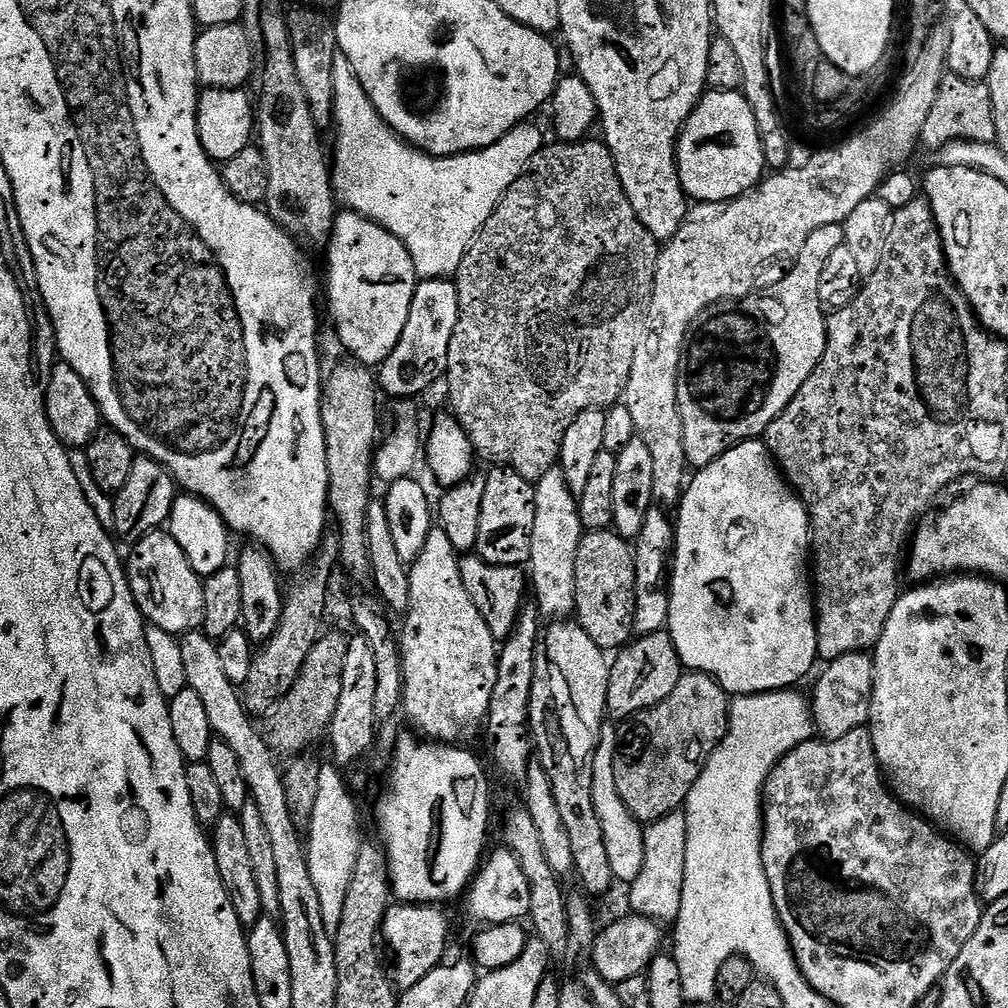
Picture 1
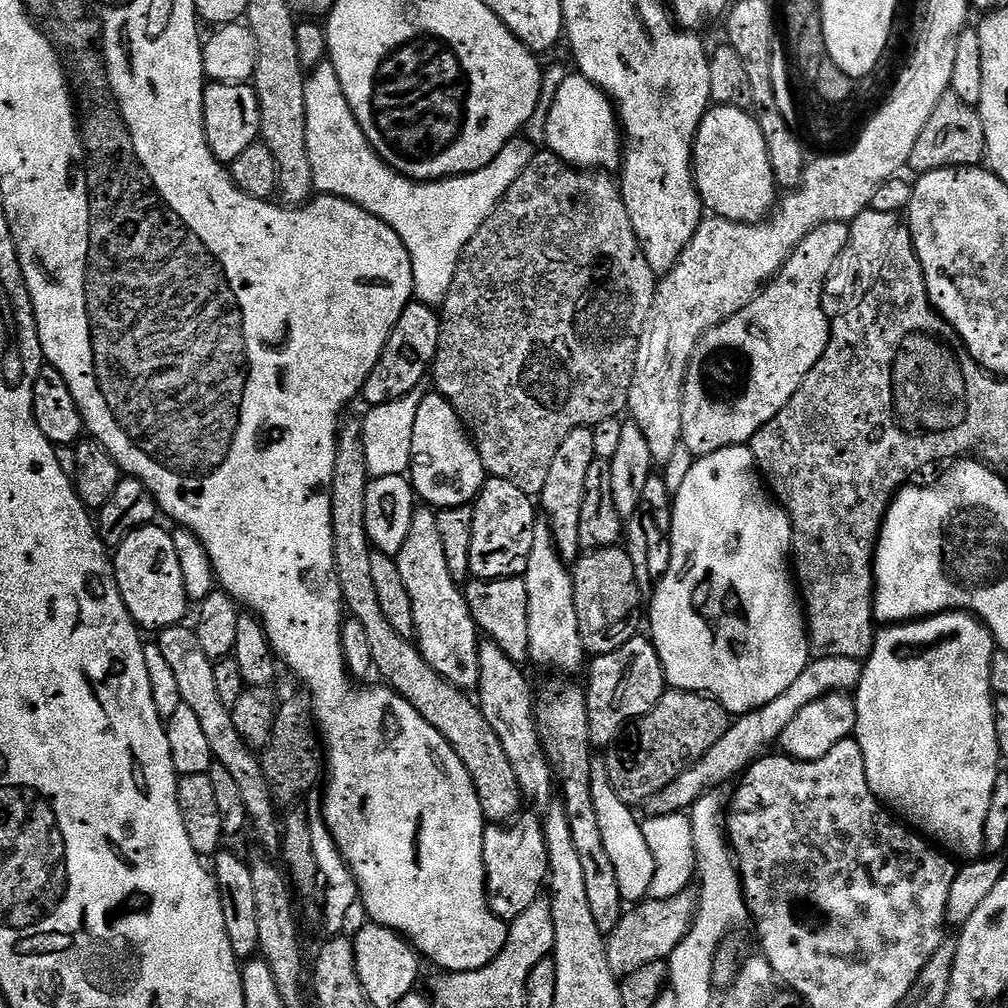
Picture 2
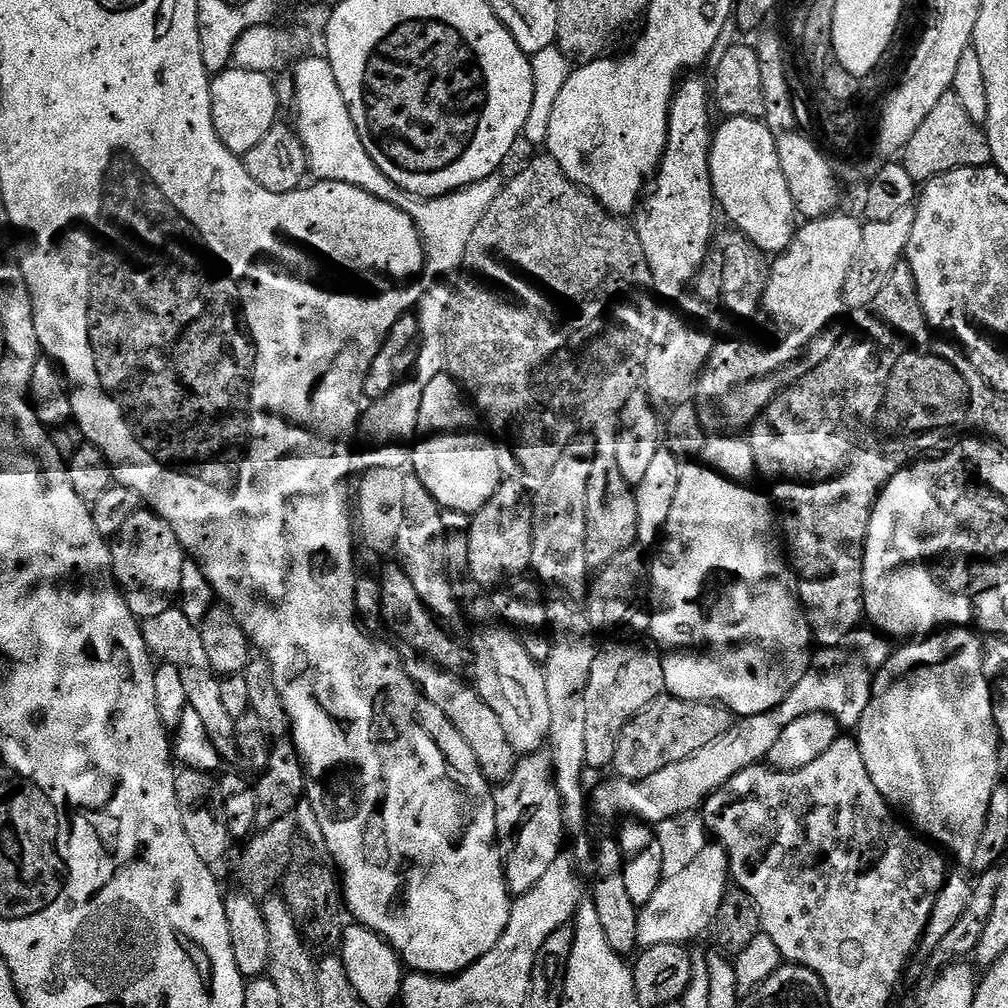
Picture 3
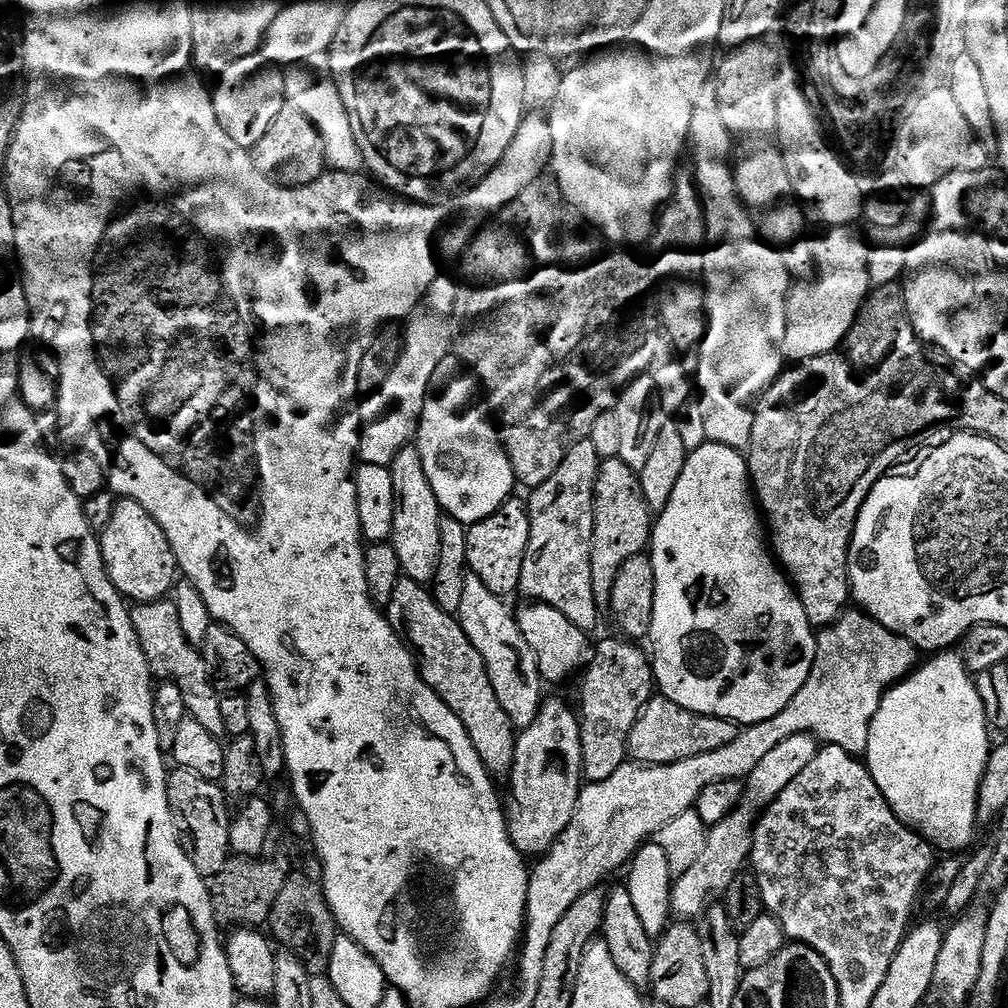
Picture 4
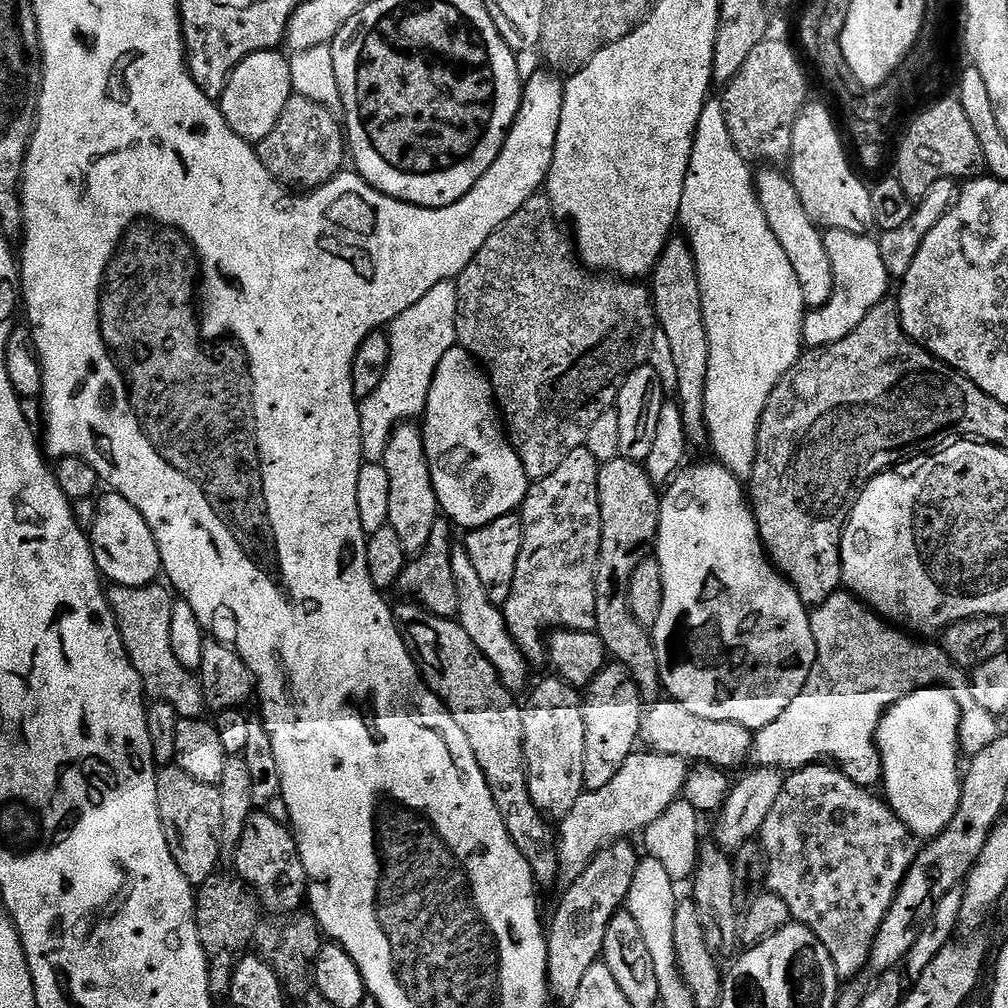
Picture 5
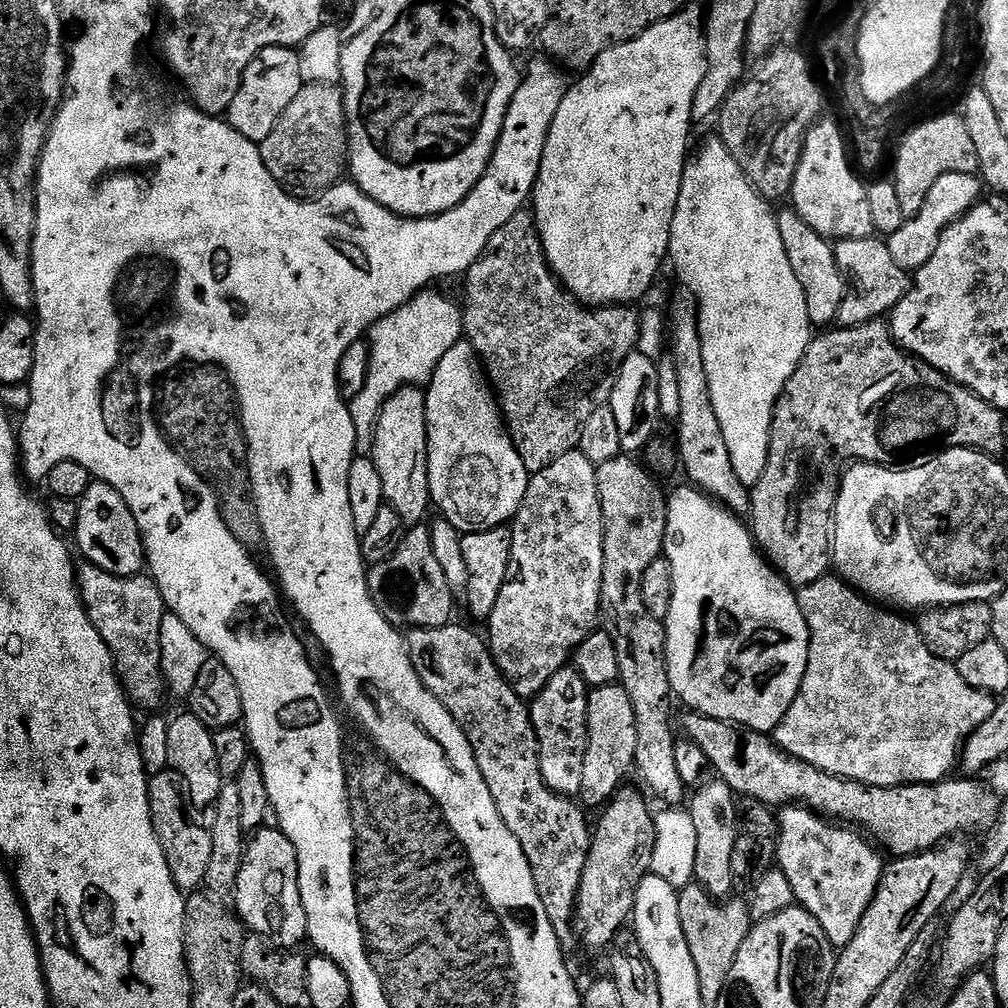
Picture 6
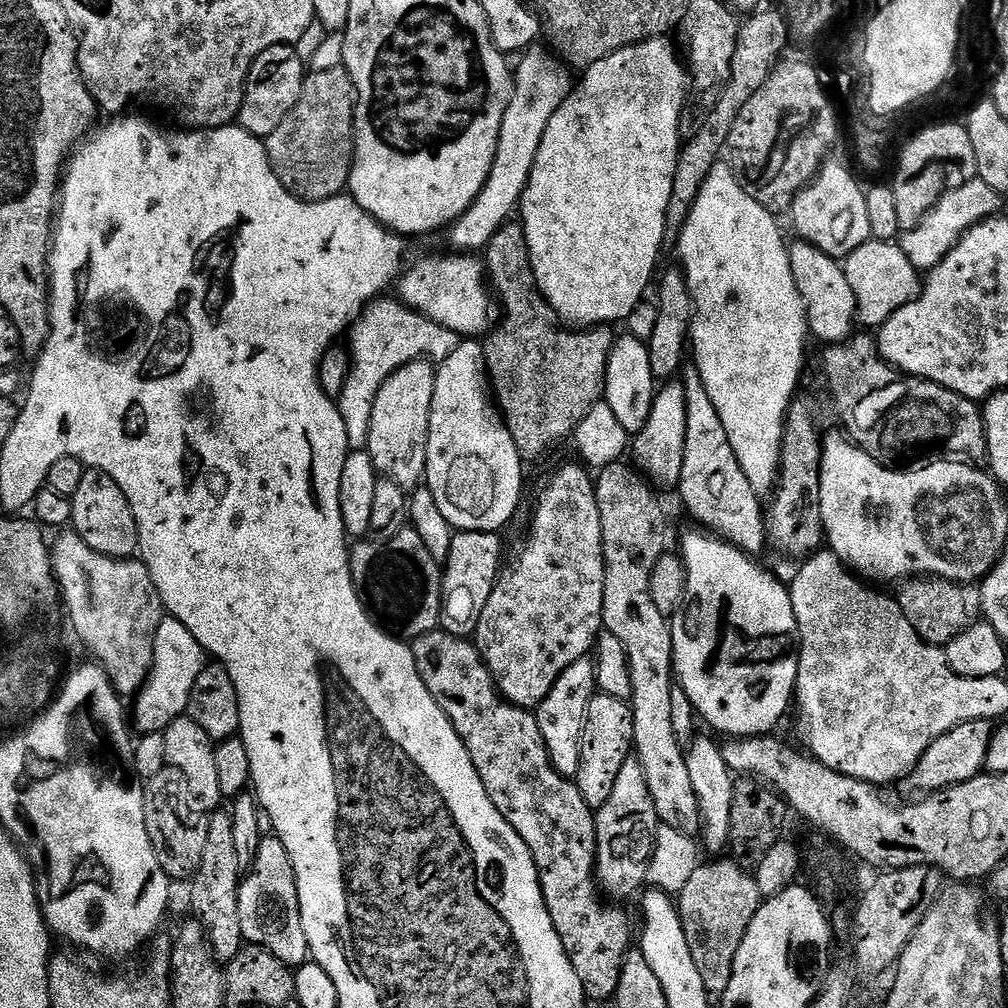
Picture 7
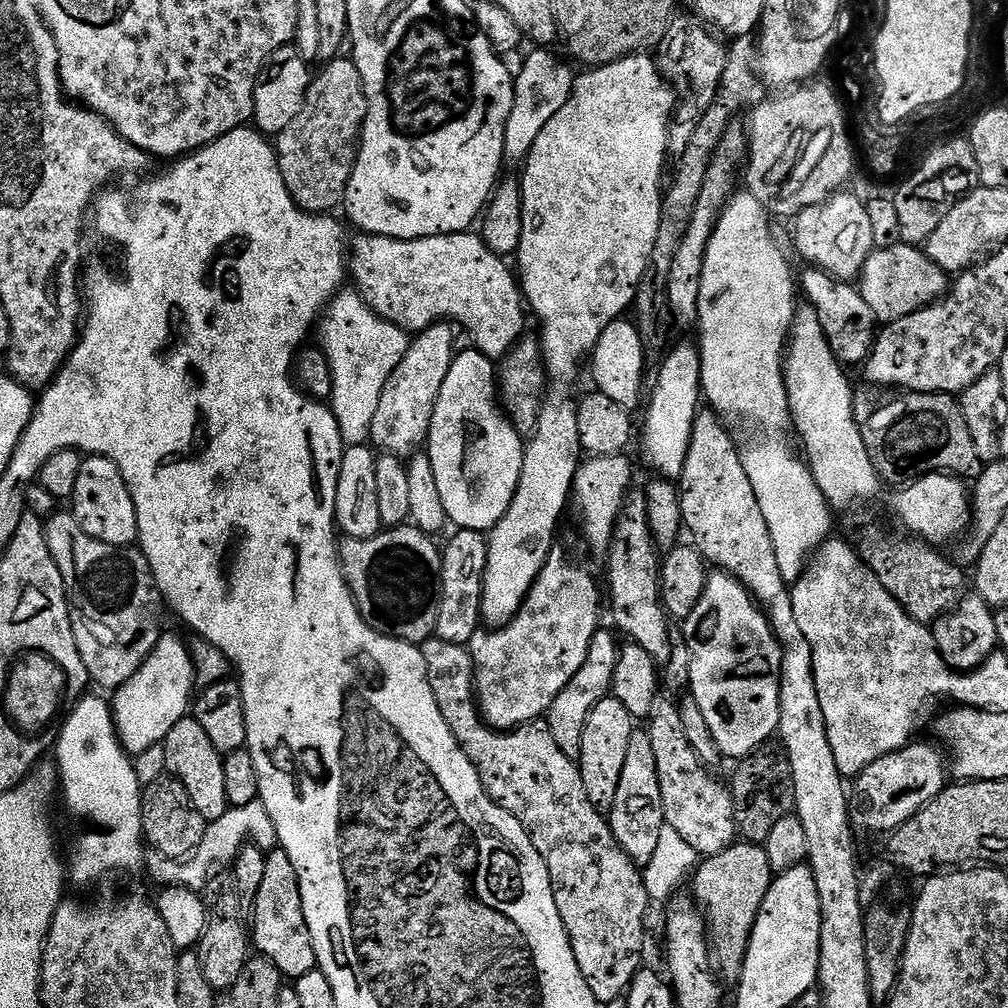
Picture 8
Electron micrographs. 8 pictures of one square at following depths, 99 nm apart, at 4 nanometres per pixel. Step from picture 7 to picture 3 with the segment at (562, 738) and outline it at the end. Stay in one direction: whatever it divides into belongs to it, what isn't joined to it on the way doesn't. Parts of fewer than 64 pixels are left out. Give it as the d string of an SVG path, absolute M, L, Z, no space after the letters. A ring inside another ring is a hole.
M547 751L529 752L516 762L507 783L494 792L496 802L496 839L504 865L504 877L513 897L534 890L546 870L562 855L566 841L564 811L556 785L556 770Z

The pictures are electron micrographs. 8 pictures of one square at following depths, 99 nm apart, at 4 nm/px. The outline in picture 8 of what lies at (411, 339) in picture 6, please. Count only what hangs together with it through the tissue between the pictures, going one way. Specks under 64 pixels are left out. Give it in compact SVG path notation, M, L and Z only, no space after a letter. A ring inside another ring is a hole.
M341 290L330 301L322 319L318 324L318 347L326 354L330 362L330 370L334 378L330 407L336 416L338 430L342 434L345 445L368 444L372 423L374 422L374 410L378 410L378 398L382 398L382 390L394 374L394 370L402 362L410 343L409 333L400 328L394 322L382 318L369 304L364 301L359 291Z

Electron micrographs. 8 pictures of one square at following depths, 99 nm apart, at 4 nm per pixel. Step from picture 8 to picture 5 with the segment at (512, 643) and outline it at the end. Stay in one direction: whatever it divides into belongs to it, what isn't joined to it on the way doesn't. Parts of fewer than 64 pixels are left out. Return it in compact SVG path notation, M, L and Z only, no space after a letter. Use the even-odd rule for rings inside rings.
M586 447L574 450L562 466L550 474L550 478L535 481L529 487L518 515L524 533L522 550L518 554L518 566L514 566L514 586L510 586L510 598L502 606L504 622L525 660L543 661L546 656L546 634L553 630L569 628L575 632L596 630L596 567L600 557L602 538L602 518L600 517L600 495L598 494L598 474L601 461L590 454Z

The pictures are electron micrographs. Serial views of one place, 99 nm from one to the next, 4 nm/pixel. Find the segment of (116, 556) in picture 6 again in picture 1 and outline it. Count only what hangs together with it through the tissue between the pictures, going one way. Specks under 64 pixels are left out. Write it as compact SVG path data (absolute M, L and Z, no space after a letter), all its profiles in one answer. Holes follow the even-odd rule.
M161 530L146 534L131 545L126 556L128 585L140 607L140 613L151 627L166 630L180 638L187 632L204 627L204 580L192 569L182 546L171 531Z

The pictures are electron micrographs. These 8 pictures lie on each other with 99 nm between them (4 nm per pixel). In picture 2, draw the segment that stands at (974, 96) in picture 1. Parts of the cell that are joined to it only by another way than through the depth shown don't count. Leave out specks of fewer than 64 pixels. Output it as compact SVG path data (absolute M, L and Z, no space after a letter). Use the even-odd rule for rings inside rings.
M949 90L938 102L922 138L918 138L918 146L914 146L914 154L910 161L913 173L923 174L939 168L971 168L985 159L988 151L984 119L973 105L966 103L957 92Z

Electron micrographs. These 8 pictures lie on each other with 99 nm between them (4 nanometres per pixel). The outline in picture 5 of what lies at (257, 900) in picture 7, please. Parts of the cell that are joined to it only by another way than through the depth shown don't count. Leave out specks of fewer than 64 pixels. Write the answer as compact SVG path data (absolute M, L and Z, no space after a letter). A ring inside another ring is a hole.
M256 810L249 816L246 830L242 830L242 838L236 847L234 872L255 892L265 913L284 918L301 911L308 891L308 875L302 866L296 838L289 825L279 824L274 817L267 816L268 814L267 811Z

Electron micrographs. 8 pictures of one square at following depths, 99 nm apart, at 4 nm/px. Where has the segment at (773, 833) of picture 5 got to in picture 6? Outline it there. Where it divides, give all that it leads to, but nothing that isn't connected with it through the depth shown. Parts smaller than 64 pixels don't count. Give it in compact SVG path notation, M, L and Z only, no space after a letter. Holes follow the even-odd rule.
M803 806L779 809L776 837L778 871L786 874L790 881L796 904L814 917L837 950L846 947L850 938L854 938L858 922L862 920L862 914L866 914L866 906L870 906L884 873L886 860L883 858L881 849L855 827L833 822Z

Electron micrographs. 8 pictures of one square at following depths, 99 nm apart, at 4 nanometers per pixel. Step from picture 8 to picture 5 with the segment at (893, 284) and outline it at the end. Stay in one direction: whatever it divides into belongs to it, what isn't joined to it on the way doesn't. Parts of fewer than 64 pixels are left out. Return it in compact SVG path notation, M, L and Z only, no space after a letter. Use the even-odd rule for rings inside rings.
M850 230L824 232L826 254L830 254L830 266L834 270L834 290L830 302L804 313L804 342L809 349L828 348L834 342L842 342L888 295L890 277L886 262L882 262L882 250L871 235L850 234Z

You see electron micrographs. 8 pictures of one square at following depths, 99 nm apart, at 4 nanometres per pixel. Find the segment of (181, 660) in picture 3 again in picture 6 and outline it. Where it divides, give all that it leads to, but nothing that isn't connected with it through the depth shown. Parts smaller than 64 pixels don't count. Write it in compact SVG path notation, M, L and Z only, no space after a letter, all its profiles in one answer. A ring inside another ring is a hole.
M87 562L81 563L78 568L78 583L80 597L84 603L84 609L88 611L88 617L93 626L102 634L106 646L112 655L112 661L116 663L116 675L124 686L124 694L133 705L141 704L148 710L156 710L166 697L166 685L164 671L162 670L162 646L160 645L160 631L162 630L162 618L166 615L164 599L153 582L151 575L139 576L115 576L106 574L106 570L98 570L98 566Z

